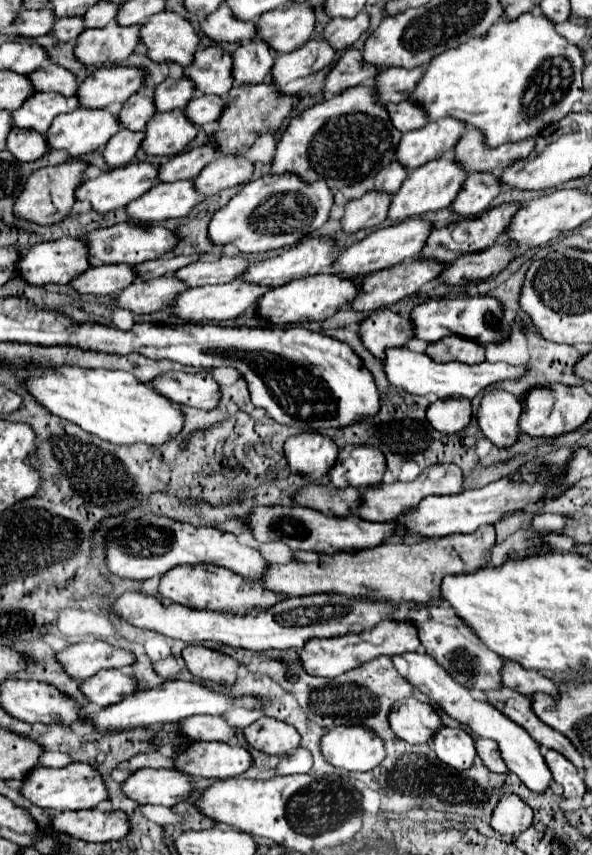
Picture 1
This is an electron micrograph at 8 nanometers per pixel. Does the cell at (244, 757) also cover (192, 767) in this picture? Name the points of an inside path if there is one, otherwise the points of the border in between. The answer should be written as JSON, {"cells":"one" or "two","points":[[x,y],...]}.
{"cells":"one","points":[[218,758]]}

